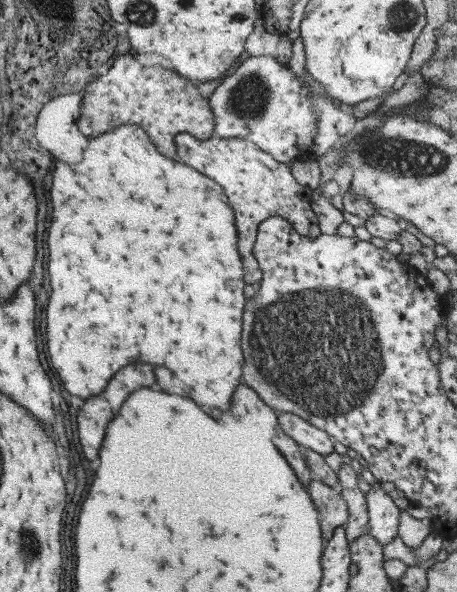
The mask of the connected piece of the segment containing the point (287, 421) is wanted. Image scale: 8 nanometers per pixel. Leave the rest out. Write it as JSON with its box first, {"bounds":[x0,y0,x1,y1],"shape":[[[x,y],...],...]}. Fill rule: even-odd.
{"bounds":[278,412,334,456],"shape":[[[278,412],[279,426],[301,446],[308,447],[323,456],[334,451],[334,439],[325,431],[304,421],[292,413]]]}

